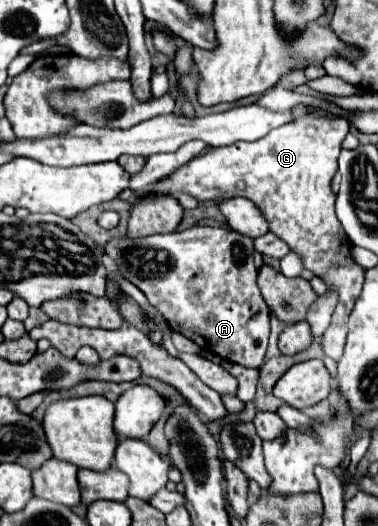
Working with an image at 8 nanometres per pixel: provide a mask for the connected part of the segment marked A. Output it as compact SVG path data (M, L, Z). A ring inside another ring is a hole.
M192 226L184 232L154 234L146 238L116 238L108 242L108 254L118 264L126 280L138 286L146 298L166 316L174 332L184 334L200 348L208 348L216 356L242 366L260 368L264 362L268 336L270 336L270 310L256 286L252 238L230 228Z

